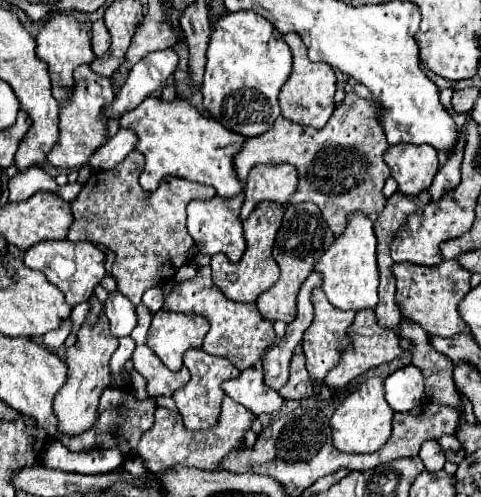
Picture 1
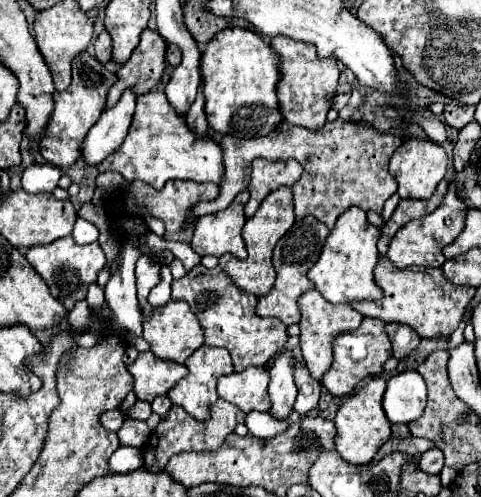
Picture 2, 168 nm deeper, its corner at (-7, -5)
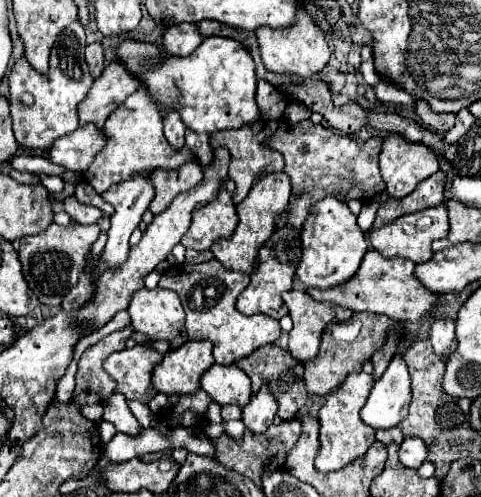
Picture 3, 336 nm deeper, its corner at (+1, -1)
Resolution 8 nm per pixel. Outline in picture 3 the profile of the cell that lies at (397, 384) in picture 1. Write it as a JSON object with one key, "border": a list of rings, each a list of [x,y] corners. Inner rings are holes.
{"border":[[[394,357],[386,373],[374,383],[360,419],[372,429],[392,429],[408,415],[410,375],[402,357]]]}

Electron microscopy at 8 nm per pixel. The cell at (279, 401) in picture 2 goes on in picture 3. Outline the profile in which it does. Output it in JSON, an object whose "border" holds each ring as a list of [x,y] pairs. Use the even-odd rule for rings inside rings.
{"border":[[[262,387],[256,397],[250,399],[250,403],[242,411],[242,423],[252,433],[264,433],[276,415],[276,401],[272,399],[268,387]]]}

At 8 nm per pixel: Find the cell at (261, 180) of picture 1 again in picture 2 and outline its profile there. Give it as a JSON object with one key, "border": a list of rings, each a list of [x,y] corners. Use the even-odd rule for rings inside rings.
{"border":[[[266,159],[252,161],[252,179],[248,185],[250,201],[244,207],[246,217],[250,219],[260,203],[278,187],[292,187],[302,175],[302,167],[296,161],[276,161],[270,163]]]}

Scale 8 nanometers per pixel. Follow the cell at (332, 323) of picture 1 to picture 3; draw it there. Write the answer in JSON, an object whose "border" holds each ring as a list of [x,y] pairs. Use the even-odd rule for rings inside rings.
{"border":[[[286,291],[282,295],[282,301],[288,307],[288,315],[294,323],[288,339],[290,355],[300,363],[318,355],[320,337],[328,323],[346,321],[352,315],[350,309],[334,303],[314,301],[304,291]]]}

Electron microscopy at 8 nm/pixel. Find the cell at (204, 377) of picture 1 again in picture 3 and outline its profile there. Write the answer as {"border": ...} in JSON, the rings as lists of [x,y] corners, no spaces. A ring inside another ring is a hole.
{"border":[[[186,341],[178,349],[172,349],[170,353],[166,353],[162,357],[162,361],[154,367],[152,385],[156,387],[156,391],[160,391],[164,395],[172,395],[172,393],[186,395],[186,393],[200,389],[200,375],[206,369],[210,369],[212,365],[214,365],[212,343],[208,343],[208,341]]]}

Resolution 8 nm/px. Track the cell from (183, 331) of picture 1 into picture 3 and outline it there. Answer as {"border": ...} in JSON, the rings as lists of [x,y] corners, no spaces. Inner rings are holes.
{"border":[[[140,289],[134,293],[128,313],[132,327],[150,339],[168,339],[172,349],[188,341],[184,331],[184,309],[180,297],[166,289]]]}

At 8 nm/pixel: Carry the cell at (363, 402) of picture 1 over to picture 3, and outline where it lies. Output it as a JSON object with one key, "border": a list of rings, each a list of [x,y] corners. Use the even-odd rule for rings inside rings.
{"border":[[[350,373],[344,383],[332,391],[328,397],[326,397],[326,403],[320,407],[318,411],[318,421],[320,421],[320,451],[316,455],[316,469],[318,471],[336,471],[340,467],[344,467],[346,463],[350,463],[352,459],[364,455],[364,451],[368,451],[368,447],[376,441],[374,439],[374,433],[372,427],[368,427],[362,419],[360,419],[360,409],[364,407],[366,399],[368,399],[368,393],[374,385],[374,379],[372,375],[368,373]]]}

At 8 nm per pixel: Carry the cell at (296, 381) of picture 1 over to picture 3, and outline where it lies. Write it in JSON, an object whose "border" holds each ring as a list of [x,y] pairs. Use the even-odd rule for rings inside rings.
{"border":[[[276,343],[272,345],[262,345],[258,347],[252,355],[248,355],[246,359],[238,359],[234,361],[236,367],[240,367],[252,381],[252,395],[256,393],[254,387],[262,387],[264,383],[268,383],[270,393],[274,395],[274,399],[278,401],[278,417],[280,419],[294,419],[296,413],[304,407],[306,403],[306,387],[304,387],[304,379],[302,379],[302,363],[292,359],[292,355],[288,355],[288,351],[284,351],[282,347],[278,347]],[[254,379],[258,379],[258,383],[254,383]]]}

